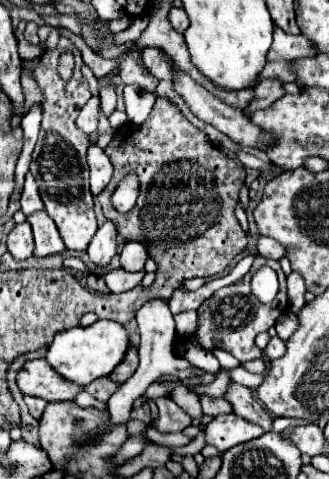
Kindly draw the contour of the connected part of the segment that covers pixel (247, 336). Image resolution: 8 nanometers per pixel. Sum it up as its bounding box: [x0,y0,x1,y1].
[195,256,287,362]

